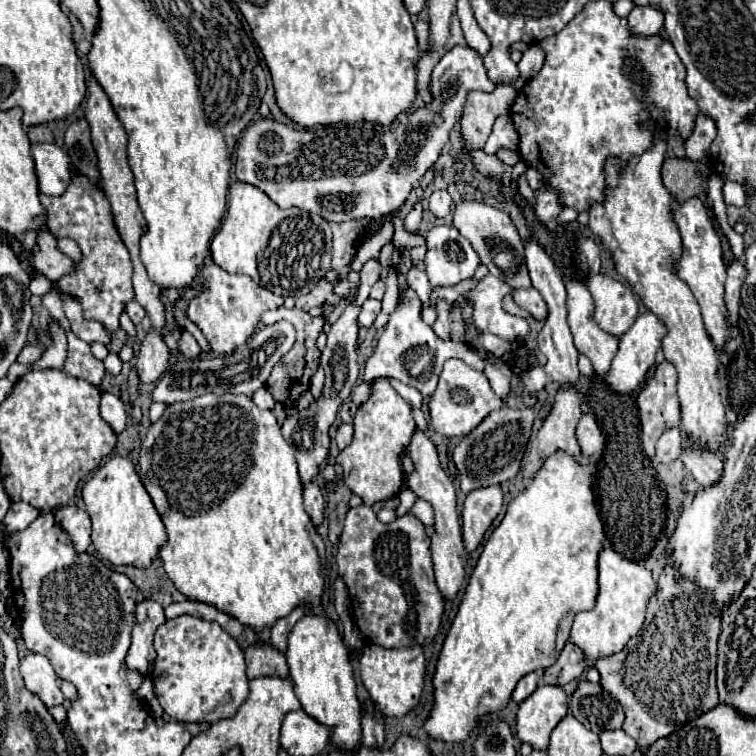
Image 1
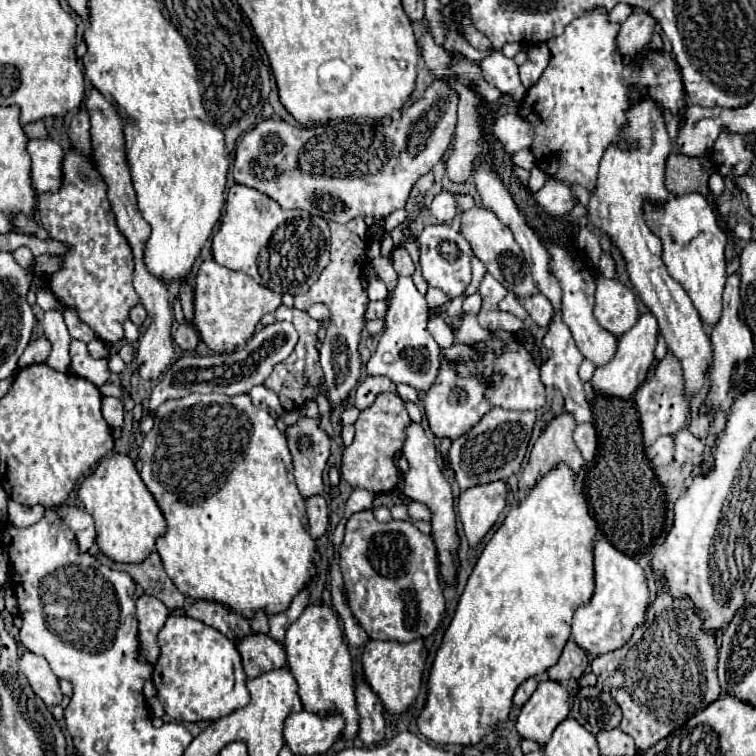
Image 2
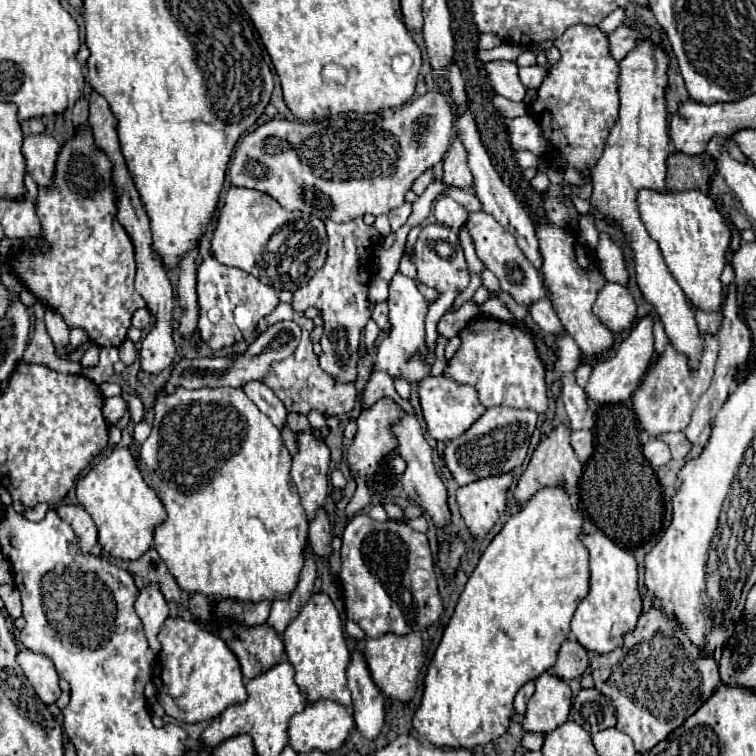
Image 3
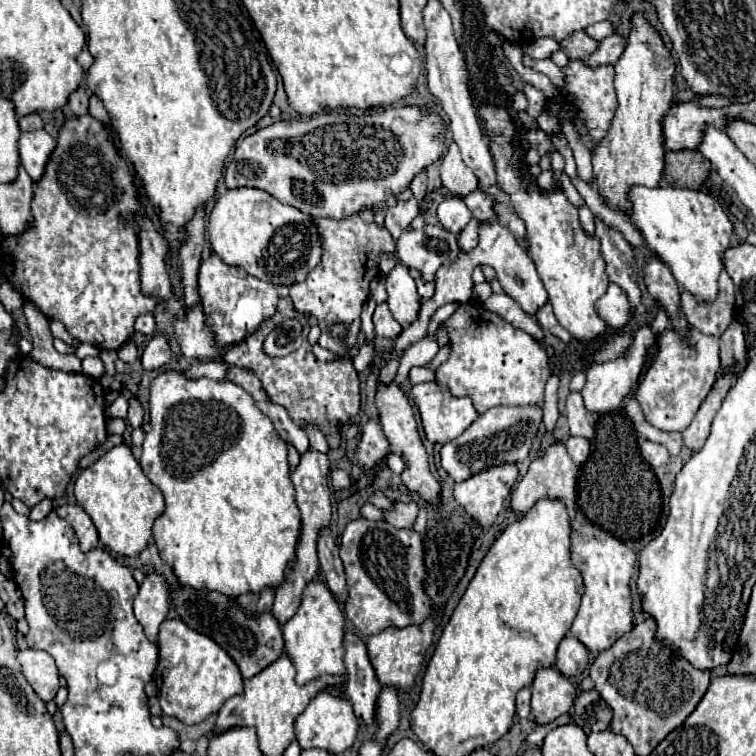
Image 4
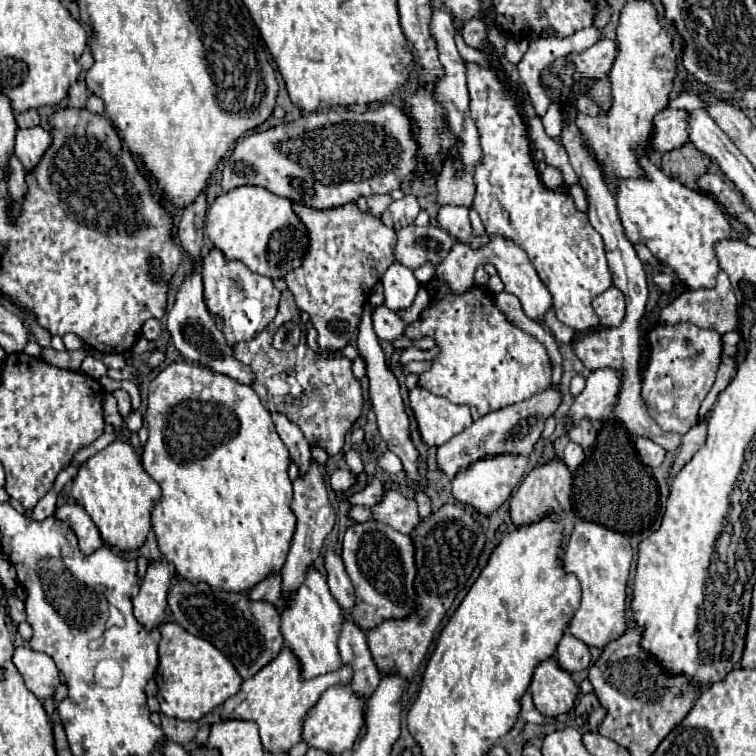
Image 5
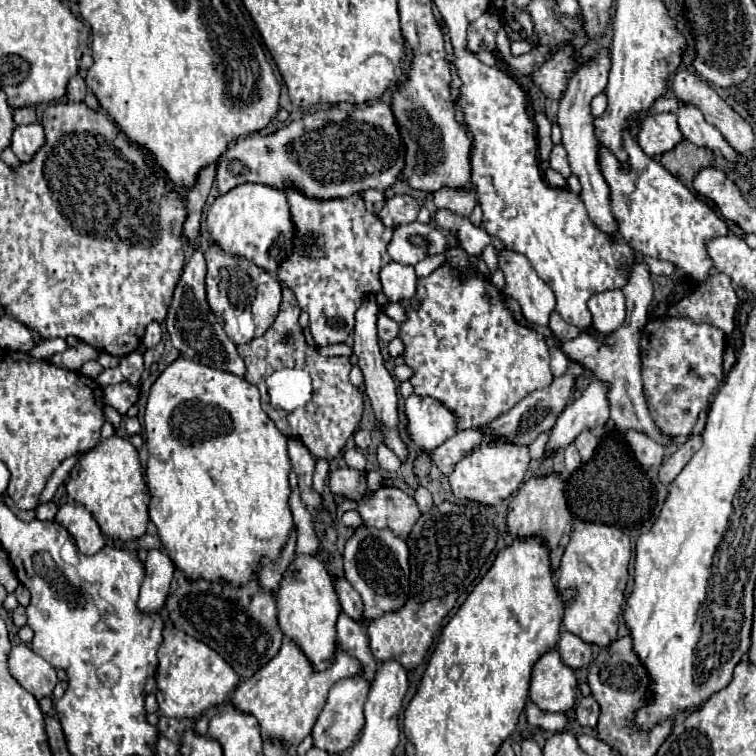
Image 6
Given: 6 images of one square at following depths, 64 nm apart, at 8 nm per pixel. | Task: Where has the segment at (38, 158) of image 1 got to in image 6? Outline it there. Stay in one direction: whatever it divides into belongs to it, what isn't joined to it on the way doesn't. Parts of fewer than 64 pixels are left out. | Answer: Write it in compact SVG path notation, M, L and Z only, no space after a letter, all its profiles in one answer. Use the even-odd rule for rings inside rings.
M26 124L14 128L10 148L20 162L30 162L32 156L44 146L44 142L46 142L44 128L40 124Z

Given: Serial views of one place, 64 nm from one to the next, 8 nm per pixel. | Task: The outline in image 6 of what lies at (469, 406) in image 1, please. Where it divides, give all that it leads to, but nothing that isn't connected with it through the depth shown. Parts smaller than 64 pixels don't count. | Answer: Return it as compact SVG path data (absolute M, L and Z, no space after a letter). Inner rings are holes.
M410 394L406 400L406 416L410 420L412 440L426 452L432 452L458 432L456 414L432 396Z

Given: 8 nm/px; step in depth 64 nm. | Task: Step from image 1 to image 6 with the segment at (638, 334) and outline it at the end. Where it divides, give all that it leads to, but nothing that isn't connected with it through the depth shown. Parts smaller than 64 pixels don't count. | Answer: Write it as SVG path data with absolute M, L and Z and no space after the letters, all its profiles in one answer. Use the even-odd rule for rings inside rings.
M590 380L588 388L582 392L578 400L564 408L558 416L556 426L550 432L550 440L546 446L548 454L554 454L558 448L572 444L572 440L584 430L594 426L604 426L610 418L608 408L608 390L610 384L604 380Z

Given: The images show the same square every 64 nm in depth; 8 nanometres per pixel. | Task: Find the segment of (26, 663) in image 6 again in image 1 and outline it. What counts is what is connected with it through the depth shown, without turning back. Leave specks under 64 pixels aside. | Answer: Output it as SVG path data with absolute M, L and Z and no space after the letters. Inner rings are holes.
M26 654L20 660L20 676L24 678L24 684L30 692L34 692L46 708L58 706L64 702L64 696L58 686L58 676L48 662L46 656L42 654Z

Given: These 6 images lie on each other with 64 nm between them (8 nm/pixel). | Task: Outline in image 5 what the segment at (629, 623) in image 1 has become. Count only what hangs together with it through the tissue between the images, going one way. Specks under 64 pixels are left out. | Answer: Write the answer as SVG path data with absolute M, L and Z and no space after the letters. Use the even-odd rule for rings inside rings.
M580 522L574 526L564 552L566 572L574 572L582 584L582 604L576 610L568 630L586 646L604 648L626 630L626 582L630 576L634 552L626 536L612 532L594 522Z

